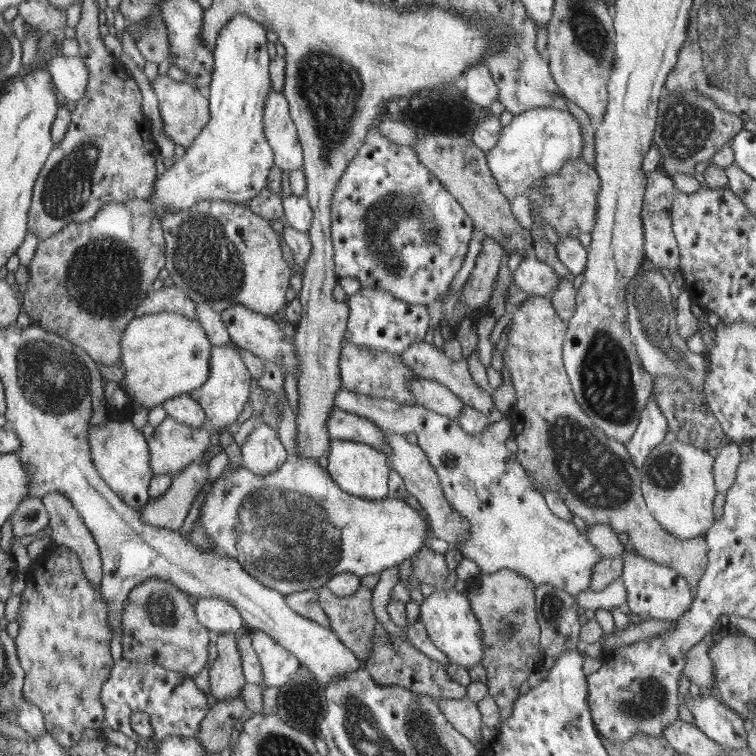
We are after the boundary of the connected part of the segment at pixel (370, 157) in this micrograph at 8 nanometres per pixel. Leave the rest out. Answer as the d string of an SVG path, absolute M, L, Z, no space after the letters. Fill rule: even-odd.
M374 127L366 137L366 142L362 145L357 156L349 162L348 168L337 182L337 188L333 194L333 225L330 233L333 236L334 246L334 262L336 262L336 272L339 280L346 278L354 278L360 282L361 288L376 289L392 293L394 298L403 300L413 305L432 304L436 298L448 292L450 282L454 280L456 272L460 270L464 256L468 252L468 244L470 244L470 234L472 234L472 220L470 216L462 210L462 206L458 204L457 199L450 190L446 189L438 177L430 172L426 165L419 161L417 150L412 145L399 145L384 136L378 127Z

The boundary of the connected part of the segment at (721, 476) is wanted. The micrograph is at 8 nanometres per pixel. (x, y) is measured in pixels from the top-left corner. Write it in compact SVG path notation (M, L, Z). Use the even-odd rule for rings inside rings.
M728 442L719 449L713 464L713 477L717 493L726 494L732 487L740 461L739 444Z

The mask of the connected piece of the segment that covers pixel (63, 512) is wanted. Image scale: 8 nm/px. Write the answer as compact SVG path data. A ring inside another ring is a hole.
M60 492L46 493L42 498L44 506L49 516L49 528L51 529L51 540L56 545L67 546L74 551L82 566L84 566L84 573L90 584L94 586L97 596L100 592L101 580L103 575L103 562L101 559L101 552L93 534L90 529L84 524L79 512L72 506L71 500Z

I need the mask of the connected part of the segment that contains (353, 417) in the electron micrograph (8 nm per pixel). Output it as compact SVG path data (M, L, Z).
M335 407L329 417L329 434L331 440L352 440L362 442L380 451L389 450L391 446L385 434L373 420Z

